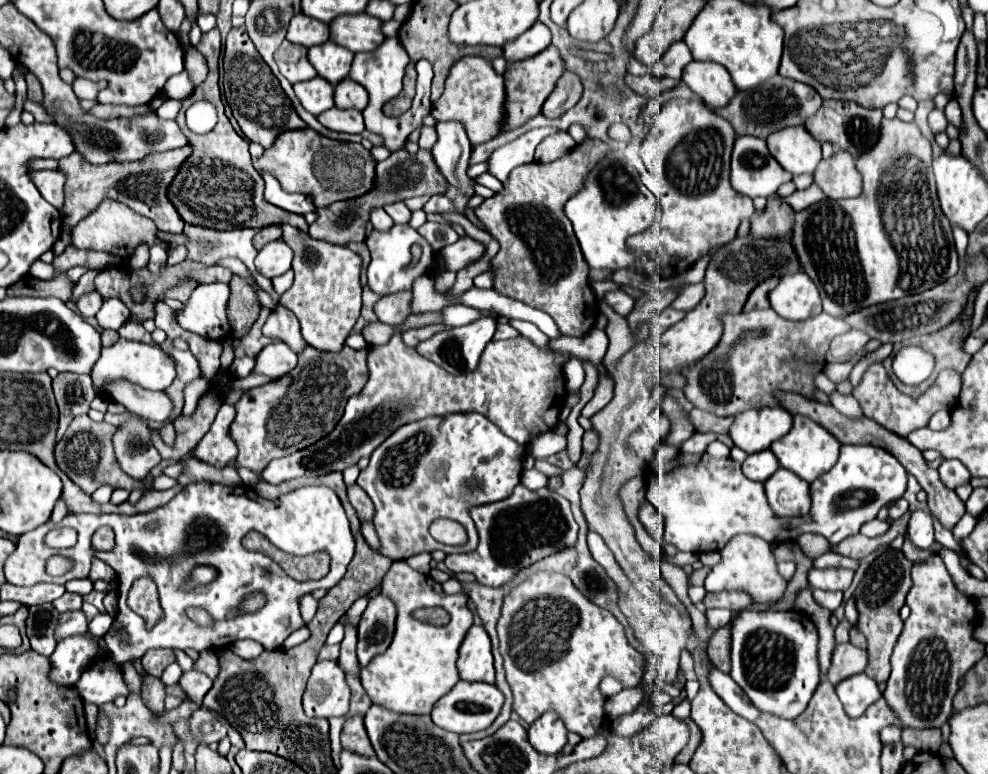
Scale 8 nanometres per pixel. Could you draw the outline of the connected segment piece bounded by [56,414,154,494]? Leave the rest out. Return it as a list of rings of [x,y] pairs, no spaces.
[[[86,414],[76,416],[72,424],[68,426],[68,432],[64,438],[56,444],[56,464],[58,468],[68,474],[68,478],[78,484],[86,494],[92,494],[96,488],[108,484],[112,488],[124,488],[128,492],[142,490],[150,492],[152,490],[152,476],[146,476],[144,480],[134,480],[132,476],[126,476],[122,468],[118,468],[118,462],[114,460],[114,446],[112,446],[112,436],[118,428],[106,424],[106,422],[92,422]]]

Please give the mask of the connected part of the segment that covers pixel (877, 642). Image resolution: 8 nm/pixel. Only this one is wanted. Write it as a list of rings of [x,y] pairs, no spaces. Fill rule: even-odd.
[[[888,546],[870,564],[870,568],[866,570],[866,574],[860,580],[860,586],[854,592],[854,600],[856,600],[856,608],[858,608],[856,628],[868,640],[868,666],[864,672],[870,678],[874,678],[878,684],[886,682],[890,676],[890,654],[902,632],[902,620],[900,620],[898,612],[904,606],[908,590],[912,588],[910,568],[912,568],[912,562],[902,554],[902,550],[894,550]]]

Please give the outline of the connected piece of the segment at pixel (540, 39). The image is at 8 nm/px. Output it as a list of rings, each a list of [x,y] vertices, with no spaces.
[[[536,22],[530,30],[520,34],[512,42],[504,44],[504,58],[506,62],[522,62],[546,50],[548,46],[550,46],[550,30],[542,22]]]

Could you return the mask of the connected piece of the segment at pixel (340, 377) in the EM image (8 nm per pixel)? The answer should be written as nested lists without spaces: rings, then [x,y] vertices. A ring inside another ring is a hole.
[[[306,346],[298,354],[298,364],[292,372],[244,392],[236,402],[236,418],[230,426],[230,436],[238,446],[238,466],[262,474],[270,460],[290,456],[330,434],[340,422],[348,398],[368,382],[366,354],[368,350],[352,350],[348,346],[340,352],[318,352]]]

